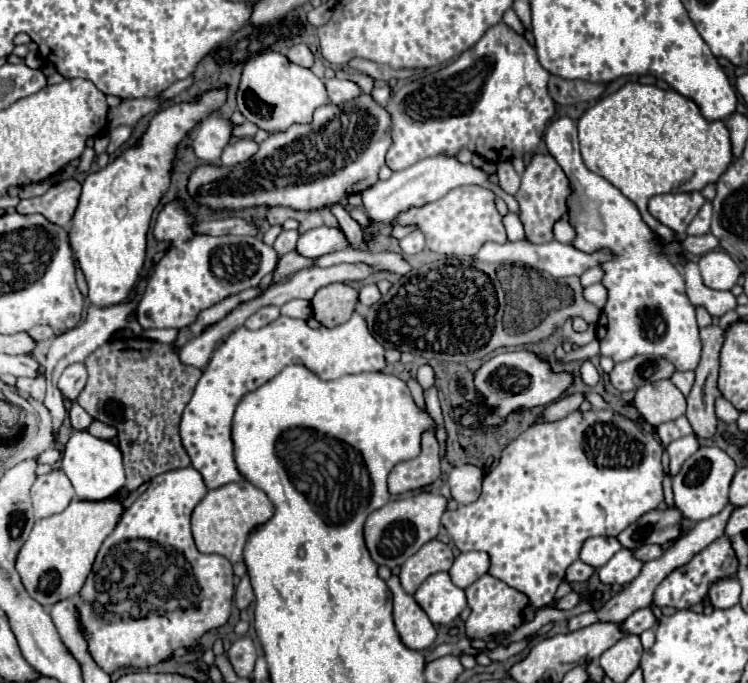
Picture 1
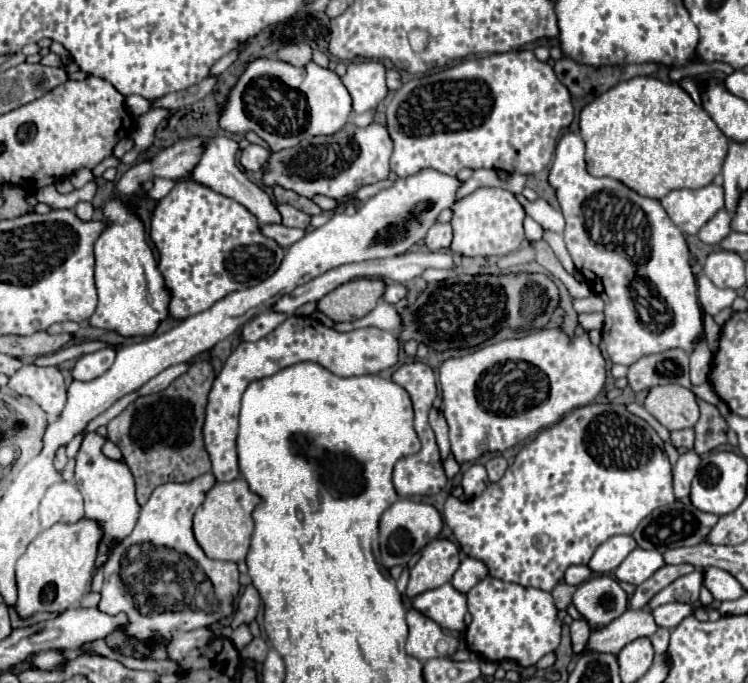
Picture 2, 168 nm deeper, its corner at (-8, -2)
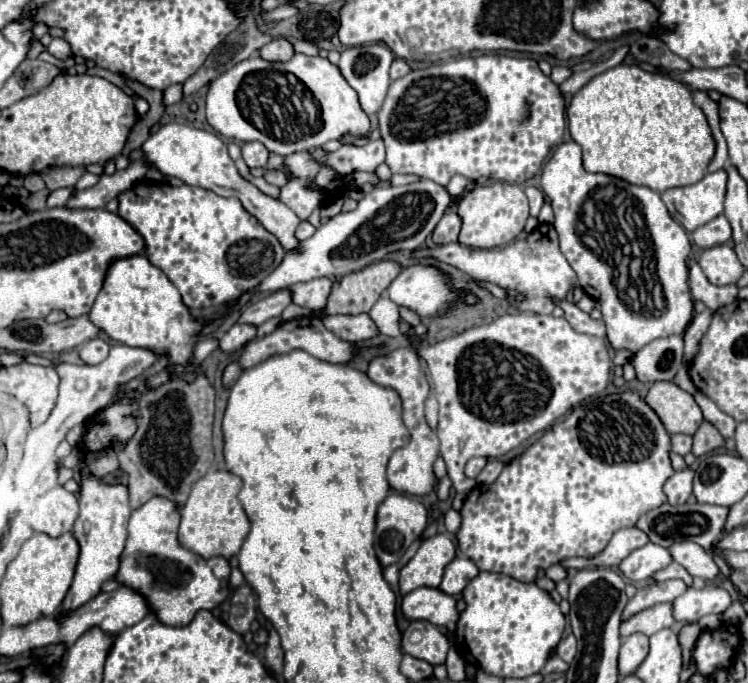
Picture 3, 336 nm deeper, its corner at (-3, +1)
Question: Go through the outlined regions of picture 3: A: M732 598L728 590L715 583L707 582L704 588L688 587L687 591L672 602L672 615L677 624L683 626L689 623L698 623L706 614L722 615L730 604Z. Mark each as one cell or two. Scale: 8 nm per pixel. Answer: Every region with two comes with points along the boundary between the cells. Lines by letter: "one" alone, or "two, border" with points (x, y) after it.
A: one

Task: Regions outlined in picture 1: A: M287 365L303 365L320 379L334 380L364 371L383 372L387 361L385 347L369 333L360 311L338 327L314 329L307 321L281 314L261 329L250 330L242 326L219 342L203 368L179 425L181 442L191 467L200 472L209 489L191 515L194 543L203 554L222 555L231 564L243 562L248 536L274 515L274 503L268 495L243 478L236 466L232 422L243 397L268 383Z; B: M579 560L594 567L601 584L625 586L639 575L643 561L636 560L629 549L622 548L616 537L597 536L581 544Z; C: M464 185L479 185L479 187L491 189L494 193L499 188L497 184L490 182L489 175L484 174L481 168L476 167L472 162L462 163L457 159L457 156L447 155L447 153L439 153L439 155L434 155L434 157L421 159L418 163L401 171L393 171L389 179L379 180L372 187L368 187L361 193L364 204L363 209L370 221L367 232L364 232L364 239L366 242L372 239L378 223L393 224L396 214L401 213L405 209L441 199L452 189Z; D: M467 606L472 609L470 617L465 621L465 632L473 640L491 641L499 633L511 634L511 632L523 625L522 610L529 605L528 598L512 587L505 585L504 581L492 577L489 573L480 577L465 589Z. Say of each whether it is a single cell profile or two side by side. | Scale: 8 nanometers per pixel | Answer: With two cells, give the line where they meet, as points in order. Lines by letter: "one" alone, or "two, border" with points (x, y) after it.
A: two, border (242, 479), (228, 482), (209, 490)
B: two, border (622, 548), (609, 559), (596, 571)
C: one
D: one

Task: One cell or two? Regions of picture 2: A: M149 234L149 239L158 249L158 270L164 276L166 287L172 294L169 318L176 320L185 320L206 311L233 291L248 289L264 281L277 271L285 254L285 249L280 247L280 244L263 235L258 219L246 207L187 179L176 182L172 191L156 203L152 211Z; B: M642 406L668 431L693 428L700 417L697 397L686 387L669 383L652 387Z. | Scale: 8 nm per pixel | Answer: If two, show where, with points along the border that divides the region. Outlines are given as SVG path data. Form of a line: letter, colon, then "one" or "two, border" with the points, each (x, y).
A: one
B: one

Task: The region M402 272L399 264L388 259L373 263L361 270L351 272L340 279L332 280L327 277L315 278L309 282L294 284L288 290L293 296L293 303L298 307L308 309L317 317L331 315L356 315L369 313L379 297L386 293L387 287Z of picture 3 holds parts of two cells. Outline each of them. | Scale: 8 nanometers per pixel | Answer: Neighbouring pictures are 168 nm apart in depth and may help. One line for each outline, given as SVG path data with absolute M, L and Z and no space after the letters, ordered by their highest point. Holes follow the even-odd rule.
M388 259L373 263L361 270L351 272L340 279L334 280L331 293L327 298L327 304L324 308L316 310L313 313L317 317L331 316L331 315L356 315L369 313L375 302L379 300L379 297L386 293L387 287L391 285L391 282L397 278L397 275L402 272L402 268L399 264L391 262Z
M321 277L309 280L309 282L294 284L288 290L292 293L293 303L298 307L314 312L324 308L327 304L327 298L331 293L333 284L334 280Z

